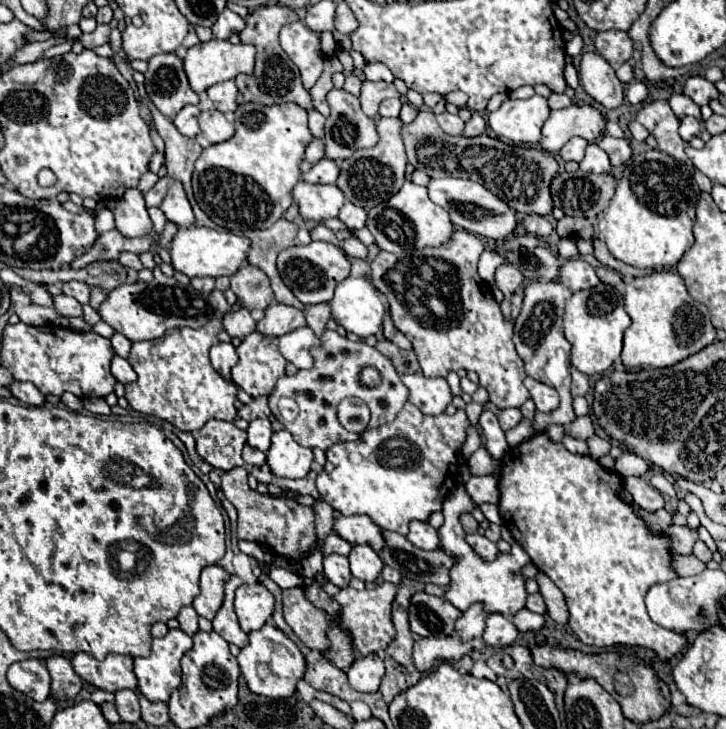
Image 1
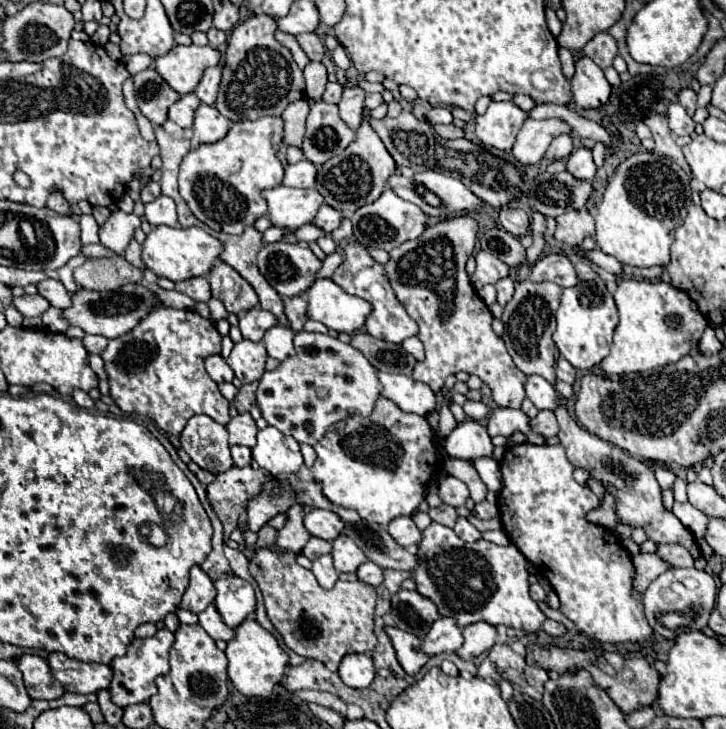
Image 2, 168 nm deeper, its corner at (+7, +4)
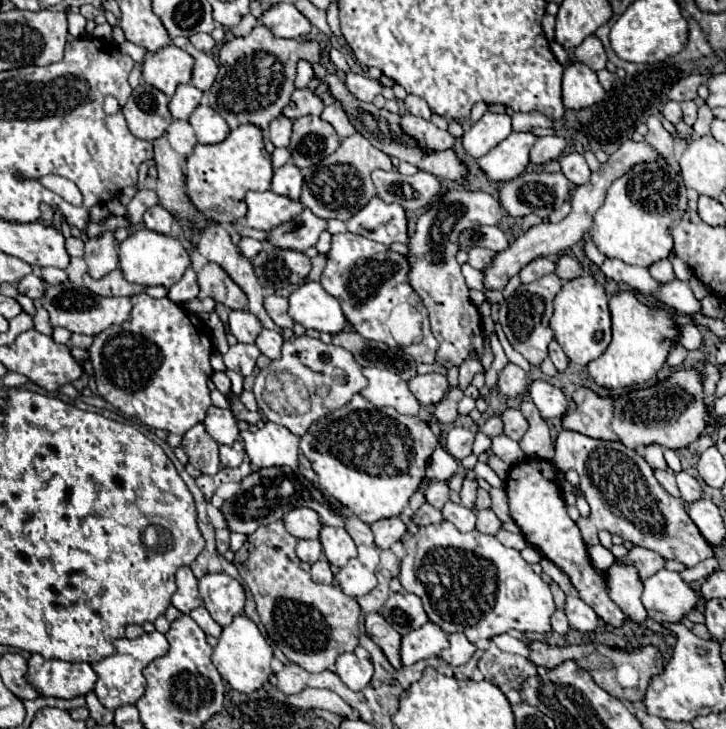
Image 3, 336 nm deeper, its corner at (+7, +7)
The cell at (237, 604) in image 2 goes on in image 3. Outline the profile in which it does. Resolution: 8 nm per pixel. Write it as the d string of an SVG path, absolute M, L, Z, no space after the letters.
M207 573L199 579L203 607L221 625L229 625L235 615L243 613L245 591L233 577L225 573Z

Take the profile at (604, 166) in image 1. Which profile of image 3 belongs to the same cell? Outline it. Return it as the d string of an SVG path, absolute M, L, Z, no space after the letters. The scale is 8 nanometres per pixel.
M569 153L569 155L561 157L559 163L561 163L561 173L563 173L575 187L589 183L591 171L589 171L583 155L579 155L579 153Z

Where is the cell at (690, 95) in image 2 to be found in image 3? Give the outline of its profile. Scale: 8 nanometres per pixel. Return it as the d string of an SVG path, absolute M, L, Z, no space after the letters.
M683 101L681 109L683 109L683 123L687 123L691 127L697 119L697 103L695 101Z

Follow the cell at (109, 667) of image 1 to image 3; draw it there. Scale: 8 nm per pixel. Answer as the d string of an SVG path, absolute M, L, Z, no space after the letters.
M37 653L29 657L25 677L39 695L57 699L73 699L79 695L87 695L97 681L97 675L89 663L43 659Z

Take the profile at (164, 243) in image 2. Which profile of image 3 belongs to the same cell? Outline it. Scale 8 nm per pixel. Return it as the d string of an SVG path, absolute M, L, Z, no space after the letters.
M139 229L131 237L127 237L119 247L119 269L125 275L125 281L137 283L137 285L163 285L171 287L177 283L185 269L191 265L189 251L183 247L179 239L173 239L169 235L161 235L149 229Z

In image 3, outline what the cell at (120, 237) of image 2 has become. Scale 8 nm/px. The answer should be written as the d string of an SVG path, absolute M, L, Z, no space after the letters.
M107 231L99 237L85 241L85 255L83 261L89 267L89 275L93 279L101 279L109 271L117 269L117 243L113 237L113 231Z

